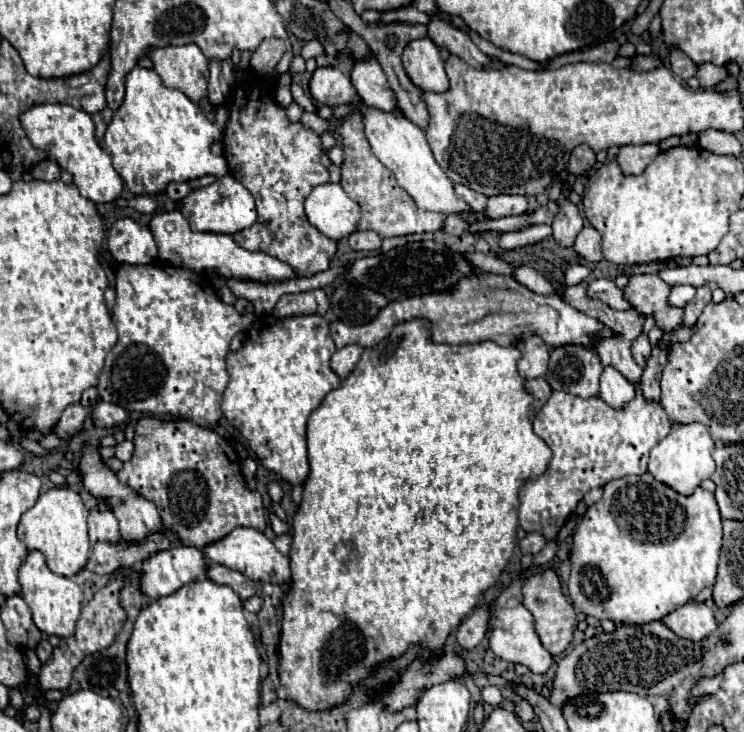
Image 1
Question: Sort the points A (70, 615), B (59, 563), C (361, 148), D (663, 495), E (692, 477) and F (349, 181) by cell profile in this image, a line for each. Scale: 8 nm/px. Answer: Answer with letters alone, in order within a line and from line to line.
A
B
C F
D
E

